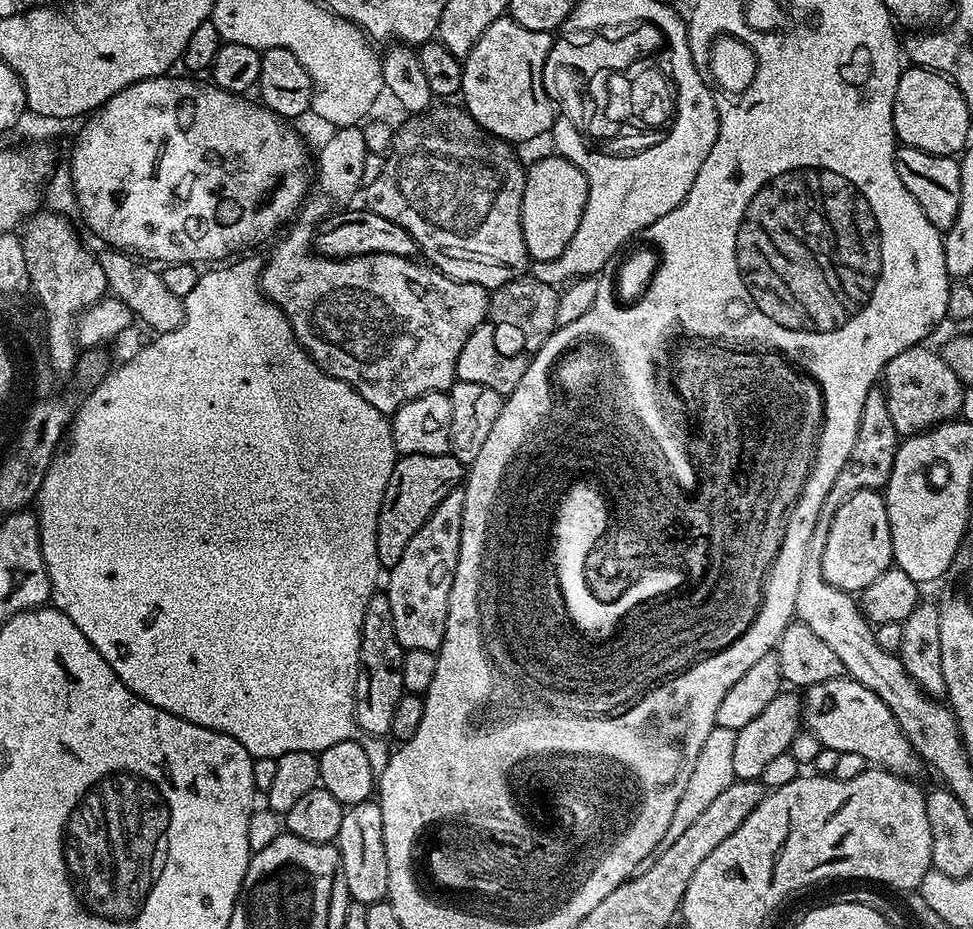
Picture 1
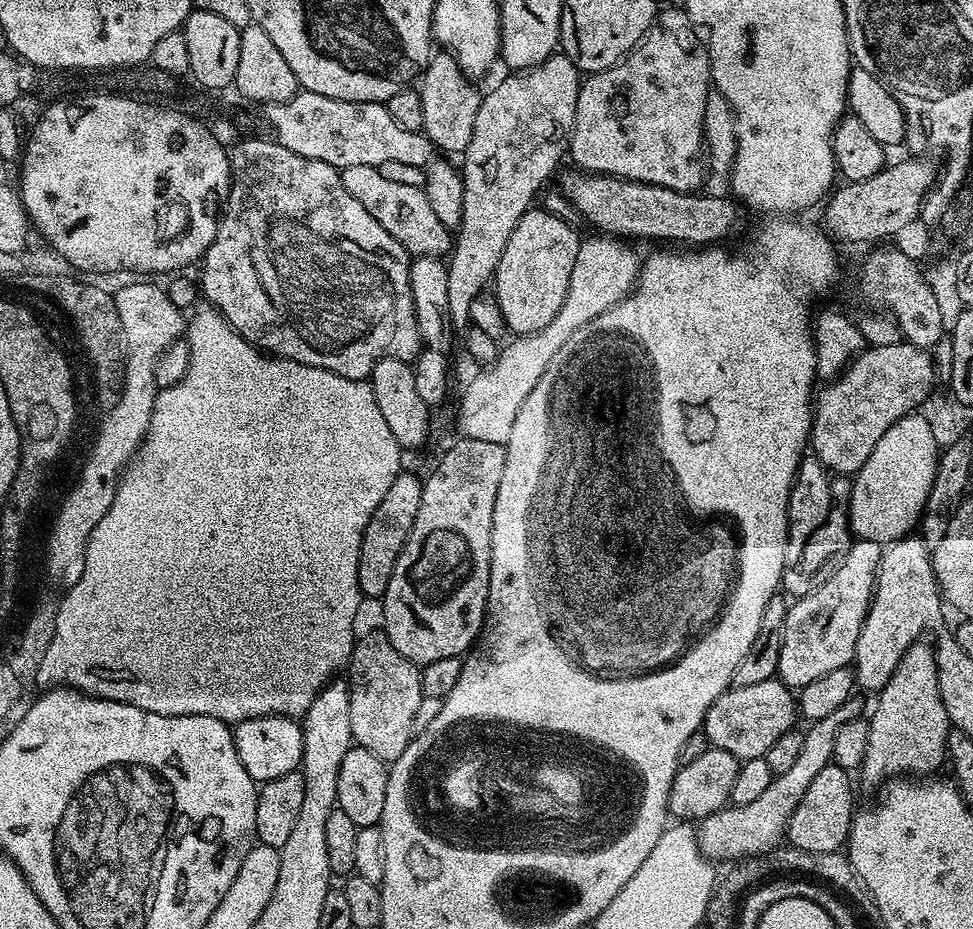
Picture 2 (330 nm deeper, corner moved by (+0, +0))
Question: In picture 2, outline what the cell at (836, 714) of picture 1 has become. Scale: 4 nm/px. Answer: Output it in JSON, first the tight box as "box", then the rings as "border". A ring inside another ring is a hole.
{"box":[702,678,798,762],"border":[[[773,678],[754,686],[729,687],[710,706],[702,731],[711,747],[726,750],[743,762],[764,757],[775,740],[793,731],[795,720],[798,720],[798,700],[793,689]]]}

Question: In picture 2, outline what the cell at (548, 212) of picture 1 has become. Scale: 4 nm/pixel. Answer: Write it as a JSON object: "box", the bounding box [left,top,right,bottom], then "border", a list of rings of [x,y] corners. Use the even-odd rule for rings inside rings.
{"box":[494,206,582,336],"border":[[[533,206],[526,214],[522,214],[522,218],[518,218],[518,226],[514,226],[514,234],[510,234],[506,250],[502,250],[502,258],[498,262],[494,277],[494,295],[498,306],[502,306],[502,318],[506,318],[509,333],[529,336],[531,332],[550,326],[558,310],[562,310],[562,302],[570,286],[570,274],[574,274],[574,258],[578,258],[582,243],[582,236],[572,226],[569,221],[547,212],[543,206]]]}

